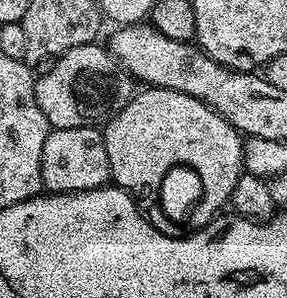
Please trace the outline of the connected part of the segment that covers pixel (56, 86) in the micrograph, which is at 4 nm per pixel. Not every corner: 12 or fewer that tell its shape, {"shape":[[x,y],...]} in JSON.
{"shape":[[93,41],[35,80],[53,127],[94,127],[132,100],[134,80]]}

